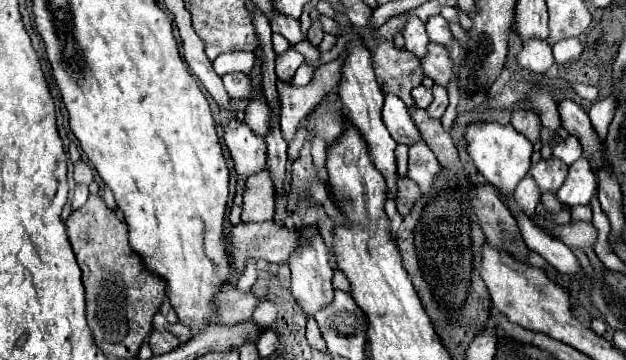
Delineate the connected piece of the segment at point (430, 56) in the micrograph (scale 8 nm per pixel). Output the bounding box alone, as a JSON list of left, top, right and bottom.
[421,43,453,85]

